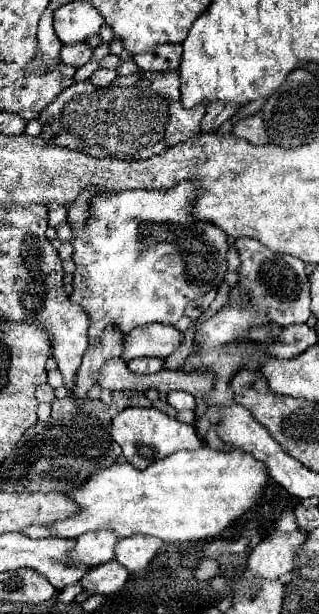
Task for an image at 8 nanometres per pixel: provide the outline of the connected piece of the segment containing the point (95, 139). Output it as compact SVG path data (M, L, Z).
M137 70L129 76L117 76L111 86L97 88L89 80L77 82L63 90L59 98L43 110L39 116L43 120L41 136L57 146L87 152L95 158L117 158L117 160L143 160L161 154L169 146L189 140L201 132L201 118L205 116L205 104L185 110L179 96L179 74L177 72L143 72Z

